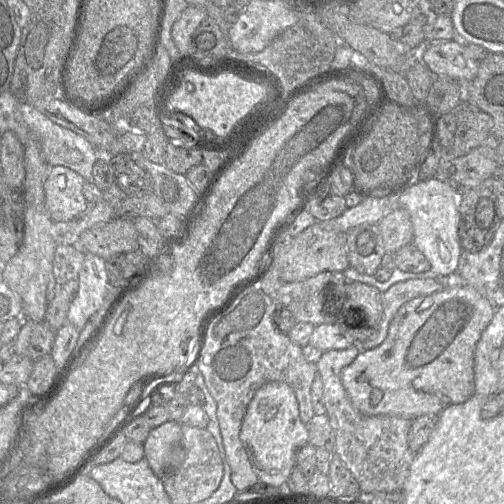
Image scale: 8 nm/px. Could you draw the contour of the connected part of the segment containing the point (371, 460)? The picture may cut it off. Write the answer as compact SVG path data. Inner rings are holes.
M360 345L342 350L324 351L316 363L323 382L323 400L330 425L335 433L334 453L338 454L357 480L362 494L402 489L415 458L408 443L412 419L398 416L367 416L352 404L342 380L342 369L351 364L361 352Z

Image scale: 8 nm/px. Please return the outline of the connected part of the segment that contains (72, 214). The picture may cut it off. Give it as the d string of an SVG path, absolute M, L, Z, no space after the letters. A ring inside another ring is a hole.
M67 167L49 168L44 183L45 206L54 223L70 221L87 208L82 191L85 182L82 176Z

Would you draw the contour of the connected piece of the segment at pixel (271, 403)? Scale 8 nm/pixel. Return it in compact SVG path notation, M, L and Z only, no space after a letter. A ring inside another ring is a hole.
M267 382L256 391L242 421L240 440L246 450L251 467L260 481L273 486L281 486L287 481L292 469L296 466L297 450L309 440L307 425L300 419L294 390L287 383Z

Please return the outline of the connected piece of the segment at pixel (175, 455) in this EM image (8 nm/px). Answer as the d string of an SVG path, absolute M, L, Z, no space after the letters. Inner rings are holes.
M169 420L150 430L143 448L145 459L156 475L165 475L182 463L181 438L181 424L177 421Z

